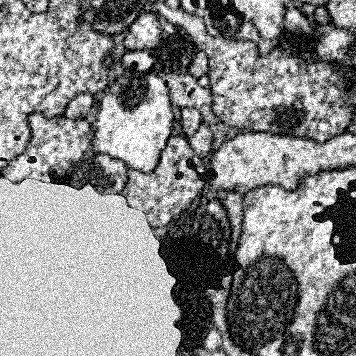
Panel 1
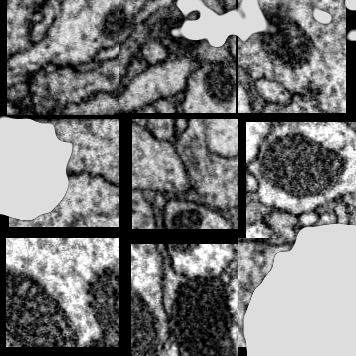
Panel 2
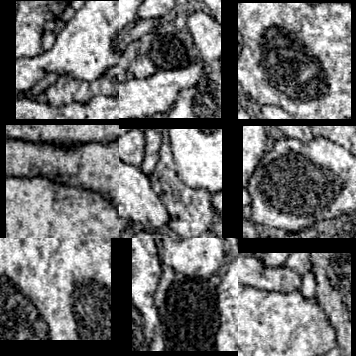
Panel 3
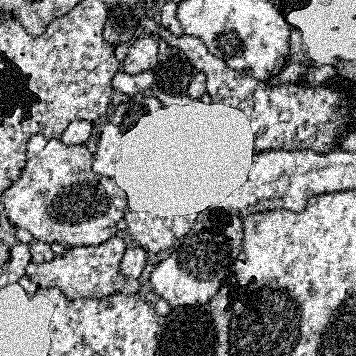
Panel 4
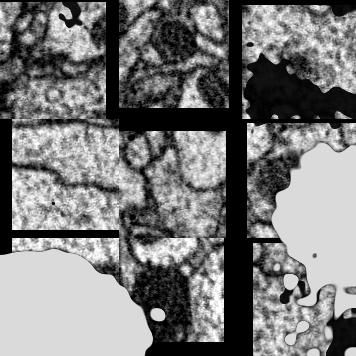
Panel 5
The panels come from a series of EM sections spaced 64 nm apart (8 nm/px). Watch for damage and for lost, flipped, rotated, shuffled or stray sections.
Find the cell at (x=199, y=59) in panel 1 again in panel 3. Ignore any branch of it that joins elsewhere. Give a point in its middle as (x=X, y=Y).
(x=143, y=68)

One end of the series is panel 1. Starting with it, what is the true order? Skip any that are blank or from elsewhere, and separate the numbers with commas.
1, 4, 5, 2, 3

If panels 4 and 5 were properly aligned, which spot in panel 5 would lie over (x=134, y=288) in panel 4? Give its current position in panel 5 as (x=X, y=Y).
(x=212, y=250)

